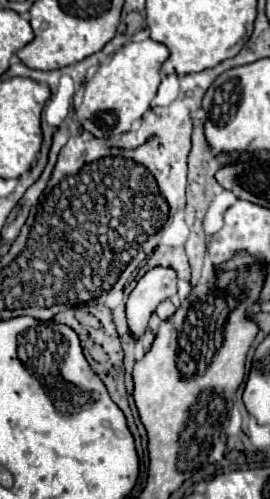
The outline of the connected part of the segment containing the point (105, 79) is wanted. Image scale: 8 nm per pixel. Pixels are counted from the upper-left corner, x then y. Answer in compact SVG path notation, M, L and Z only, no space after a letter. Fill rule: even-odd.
M154 40L130 42L112 60L96 70L96 74L86 82L86 92L80 108L76 108L76 118L82 122L82 130L88 130L96 138L106 138L114 130L128 132L132 122L142 118L150 108L152 98L160 86L160 68L168 58L168 48Z

